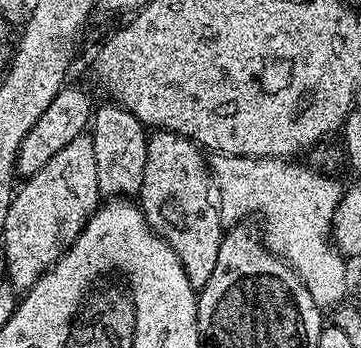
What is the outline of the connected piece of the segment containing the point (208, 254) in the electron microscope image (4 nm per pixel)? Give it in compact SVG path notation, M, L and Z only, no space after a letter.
M157 129L148 140L146 168L142 172L138 195L138 205L144 211L148 227L170 244L186 272L186 280L190 280L192 289L197 292L214 272L218 248L226 233L210 185L210 166L203 156L201 147L191 138L173 134L170 130Z

